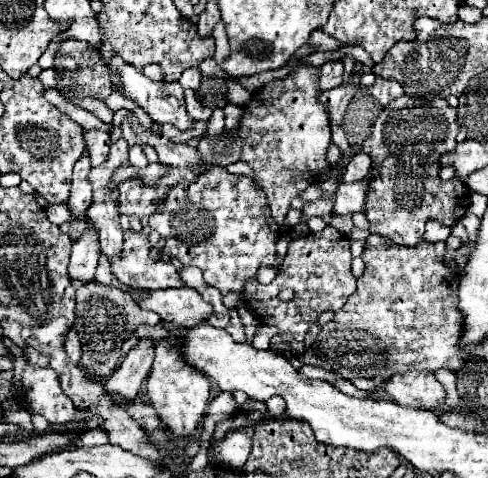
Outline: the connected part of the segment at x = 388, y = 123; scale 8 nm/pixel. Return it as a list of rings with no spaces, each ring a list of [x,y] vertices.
[[[402,96],[392,102],[392,106],[386,106],[382,114],[378,116],[372,134],[364,142],[364,152],[372,158],[372,162],[380,168],[378,178],[370,182],[368,188],[368,200],[366,200],[366,218],[370,222],[370,232],[382,236],[386,242],[402,244],[402,246],[418,246],[418,242],[424,236],[424,226],[428,220],[438,220],[444,226],[454,226],[466,212],[470,196],[464,182],[450,180],[442,182],[438,178],[438,154],[444,154],[444,150],[454,150],[456,146],[456,110],[448,106],[446,100],[434,100],[426,102],[422,98]]]

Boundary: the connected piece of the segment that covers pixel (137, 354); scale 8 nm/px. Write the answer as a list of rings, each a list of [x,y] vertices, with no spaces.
[[[140,340],[136,348],[128,352],[128,356],[122,360],[120,368],[116,368],[110,378],[104,384],[104,392],[114,400],[114,402],[130,402],[132,398],[138,396],[140,386],[150,374],[150,366],[154,360],[154,348],[148,340]]]

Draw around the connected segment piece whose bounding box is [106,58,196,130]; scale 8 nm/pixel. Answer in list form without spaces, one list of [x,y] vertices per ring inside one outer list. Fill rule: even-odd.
[[[112,58],[112,62],[106,62],[106,64],[118,70],[120,82],[124,86],[124,96],[130,98],[134,104],[138,104],[140,108],[144,108],[154,122],[160,122],[160,124],[168,122],[168,124],[174,124],[178,130],[192,130],[196,126],[196,120],[184,108],[184,102],[182,102],[184,90],[180,88],[178,82],[154,82],[146,78],[142,72],[138,72],[134,66],[122,62],[120,58]]]

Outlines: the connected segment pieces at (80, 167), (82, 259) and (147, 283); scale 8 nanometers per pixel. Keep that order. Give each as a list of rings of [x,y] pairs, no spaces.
[[[88,150],[82,152],[78,162],[74,164],[74,176],[72,176],[72,190],[68,198],[68,206],[74,212],[74,218],[86,218],[86,210],[92,202],[92,190],[90,190],[90,156]]]
[[[88,232],[80,240],[76,240],[72,246],[70,264],[68,264],[70,280],[82,282],[82,284],[94,280],[98,256],[100,256],[100,244],[98,244],[96,232]]]
[[[132,230],[126,232],[122,256],[112,258],[110,264],[116,278],[130,288],[158,290],[186,286],[172,264],[150,256],[146,234],[134,234]]]

